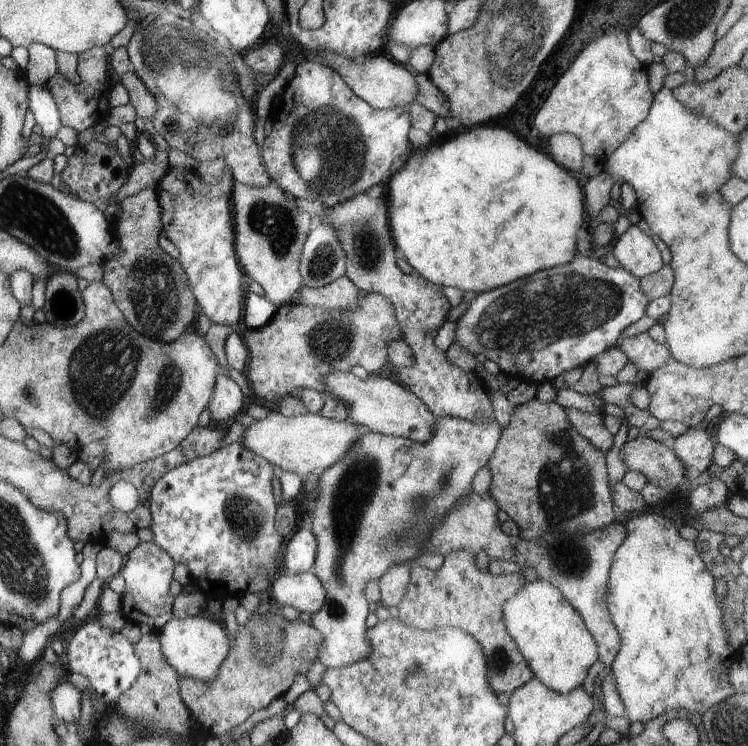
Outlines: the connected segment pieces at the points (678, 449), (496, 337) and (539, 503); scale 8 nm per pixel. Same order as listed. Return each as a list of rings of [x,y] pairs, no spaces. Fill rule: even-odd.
[[[701,426],[689,428],[685,434],[677,436],[671,442],[671,450],[691,476],[699,476],[701,472],[709,470],[713,464],[713,446],[715,442],[709,440],[707,430]]]
[[[577,252],[573,262],[535,272],[523,280],[479,294],[457,320],[453,344],[461,346],[475,358],[477,354],[483,354],[485,360],[497,364],[497,370],[509,380],[541,386],[553,382],[561,372],[573,370],[577,366],[585,368],[595,360],[595,356],[607,348],[613,348],[621,332],[645,316],[647,306],[649,300],[641,292],[639,280],[633,274],[623,268],[609,268]]]
[[[537,398],[515,406],[507,426],[501,428],[501,436],[491,458],[485,462],[491,472],[489,496],[497,508],[507,514],[511,522],[521,530],[523,540],[535,540],[543,532],[591,532],[605,528],[613,522],[613,500],[609,492],[607,464],[603,452],[589,444],[577,430],[567,422],[563,408],[557,402],[541,402]]]

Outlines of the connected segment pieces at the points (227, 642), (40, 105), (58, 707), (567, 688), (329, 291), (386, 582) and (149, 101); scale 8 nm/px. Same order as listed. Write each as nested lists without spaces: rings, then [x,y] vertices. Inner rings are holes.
[[[203,616],[171,618],[161,626],[161,630],[157,630],[157,638],[159,646],[163,646],[167,664],[177,672],[179,678],[187,676],[193,680],[211,682],[215,680],[215,674],[219,672],[223,660],[227,660],[227,652],[231,652],[231,638],[227,636],[227,632],[223,632],[219,624]]]
[[[31,86],[27,90],[27,98],[31,102],[35,124],[41,128],[41,138],[45,144],[49,144],[55,140],[55,132],[63,126],[59,122],[59,106],[55,106],[55,98],[51,98],[49,86]]]
[[[69,682],[59,684],[57,688],[51,690],[49,698],[51,698],[55,720],[59,718],[61,722],[67,722],[67,724],[77,724],[79,722],[81,692],[73,684],[69,684]]]
[[[545,580],[523,584],[503,604],[505,632],[515,642],[527,668],[545,688],[557,694],[569,694],[585,682],[591,664],[597,664],[597,648],[579,614],[567,604],[555,586]]]
[[[343,276],[323,288],[301,286],[295,304],[333,312],[333,308],[355,308],[357,300],[359,300],[359,290]]]
[[[391,564],[379,578],[379,592],[381,592],[381,604],[383,608],[391,608],[403,600],[403,594],[409,584],[409,564]]]
[[[129,72],[125,74],[119,84],[125,88],[127,96],[129,96],[129,104],[135,110],[135,118],[145,120],[145,124],[151,128],[151,120],[153,120],[153,112],[155,112],[155,98],[149,94],[149,90],[141,84],[141,80]]]

